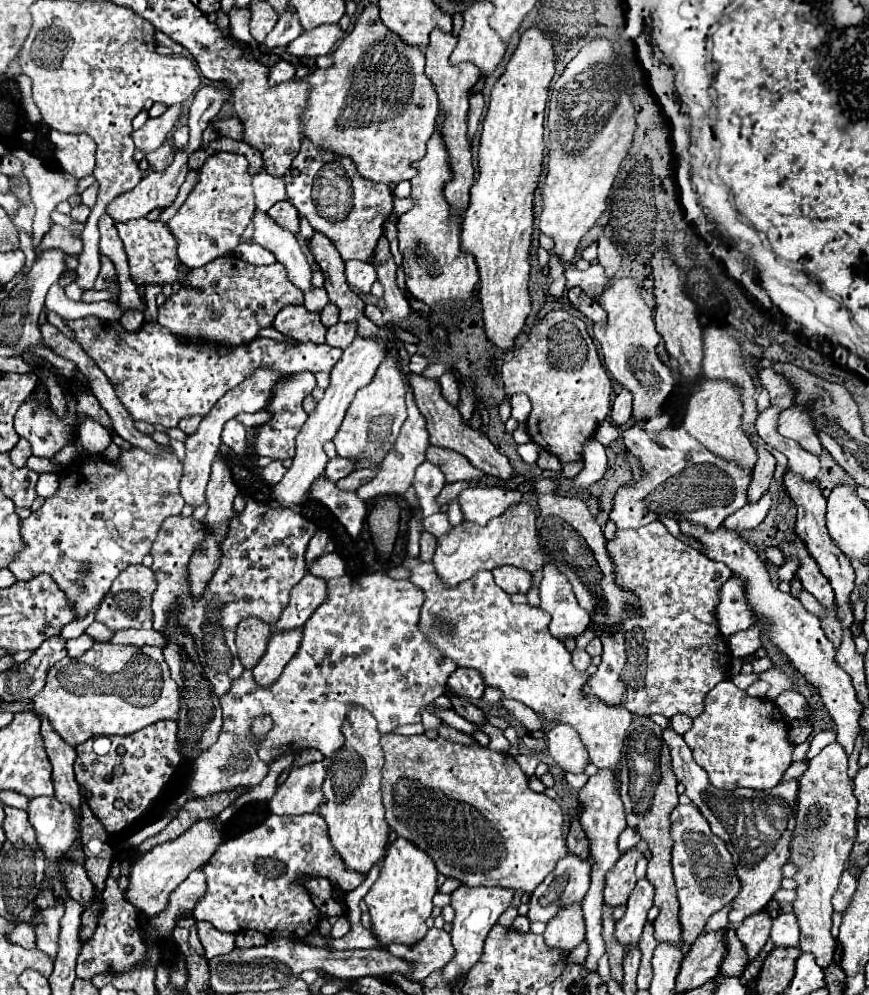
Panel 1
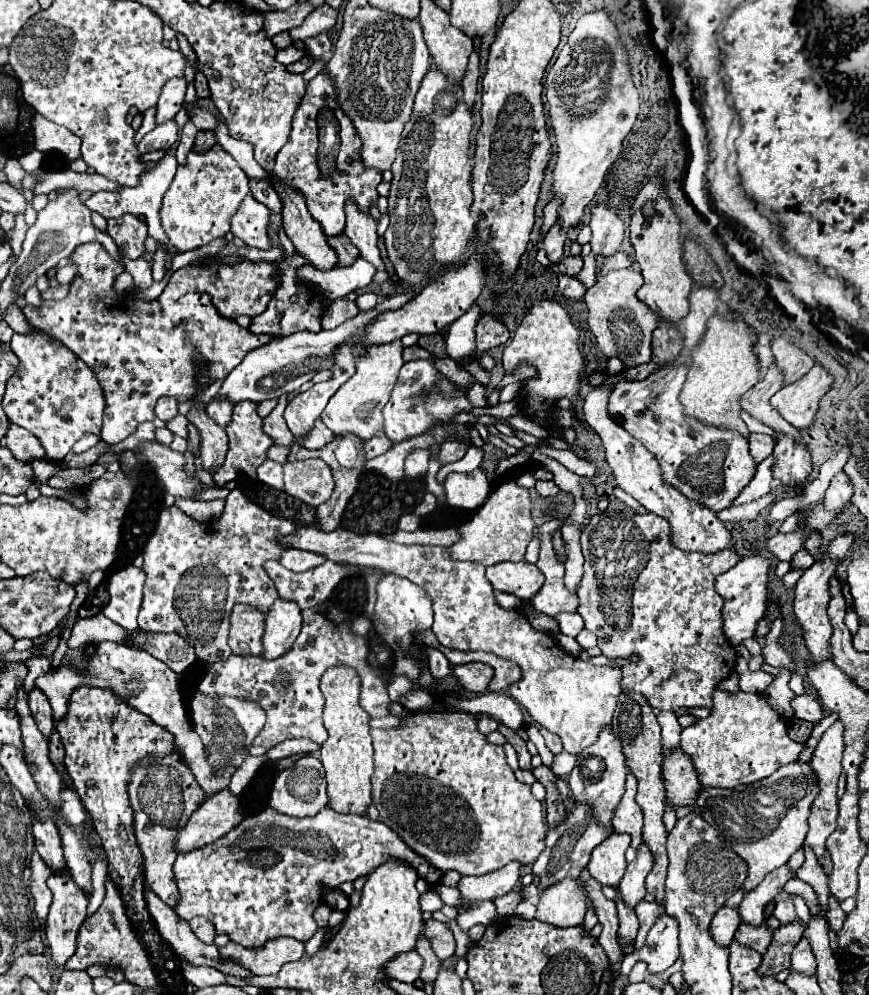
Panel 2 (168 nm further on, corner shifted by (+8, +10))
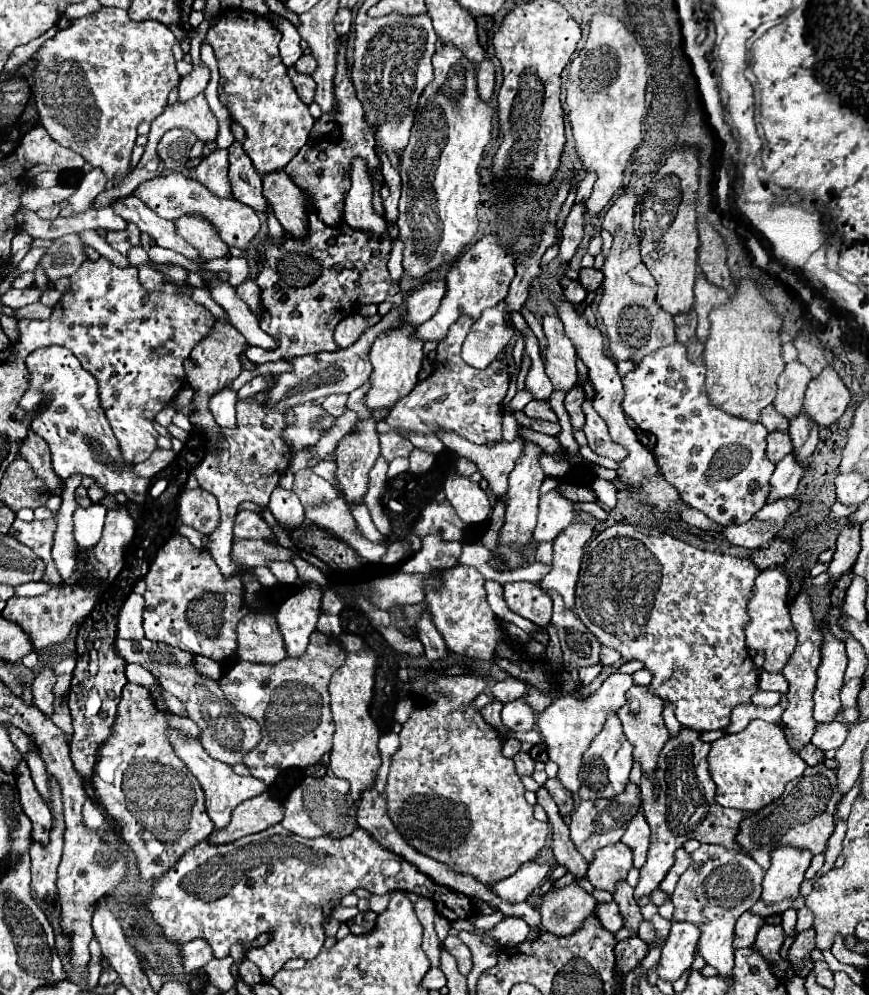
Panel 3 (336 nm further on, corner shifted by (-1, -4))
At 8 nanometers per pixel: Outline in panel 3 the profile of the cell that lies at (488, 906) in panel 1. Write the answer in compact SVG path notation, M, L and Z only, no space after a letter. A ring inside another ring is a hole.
M533 861L523 863L515 875L497 881L493 885L493 891L501 895L501 899L507 899L509 903L521 903L547 879L551 867L553 863L545 865L537 865Z

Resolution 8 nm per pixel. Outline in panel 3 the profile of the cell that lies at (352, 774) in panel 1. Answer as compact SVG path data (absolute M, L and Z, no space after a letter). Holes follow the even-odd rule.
M365 649L361 653L347 653L345 663L333 673L329 683L331 711L333 711L333 721L337 725L337 731L333 735L333 751L331 751L329 767L335 777L349 781L351 785L349 793L357 801L363 789L375 783L377 771L381 767L381 759L377 751L379 729L369 711L373 699L373 685L375 685L375 663L377 657L371 649Z

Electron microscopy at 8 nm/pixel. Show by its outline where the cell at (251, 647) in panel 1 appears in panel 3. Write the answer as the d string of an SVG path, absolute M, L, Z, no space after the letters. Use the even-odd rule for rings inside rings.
M249 613L237 625L237 655L253 663L275 663L287 657L277 619L269 613Z

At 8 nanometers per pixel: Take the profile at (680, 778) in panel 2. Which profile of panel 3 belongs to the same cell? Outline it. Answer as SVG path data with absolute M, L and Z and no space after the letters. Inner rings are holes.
M683 727L679 735L669 737L669 741L659 751L657 769L641 777L641 803L645 821L651 827L651 847L645 865L641 867L641 879L635 887L635 899L653 893L659 883L665 879L667 871L675 863L675 851L681 849L689 839L699 839L699 843L723 845L725 849L739 849L737 833L741 821L751 817L747 811L725 809L715 803L715 783L709 775L707 755L711 751L711 743L701 741L701 733L689 727ZM655 787L659 787L659 795L655 795Z

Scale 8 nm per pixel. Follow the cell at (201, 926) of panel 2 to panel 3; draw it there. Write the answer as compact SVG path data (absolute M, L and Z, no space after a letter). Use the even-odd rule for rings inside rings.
M195 939L195 941L185 943L181 947L181 965L183 965L183 971L187 975L193 973L193 971L197 971L197 969L201 969L211 959L213 959L211 947L207 947L207 943L203 943L201 939Z

